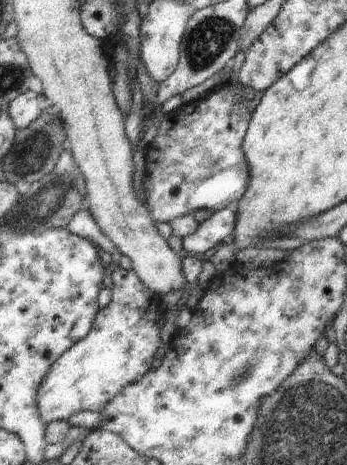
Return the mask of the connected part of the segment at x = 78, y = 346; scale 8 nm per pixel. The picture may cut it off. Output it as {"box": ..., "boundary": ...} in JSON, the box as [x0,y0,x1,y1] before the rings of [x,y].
{"box":[37,266,169,424],"boundary":[[[120,266],[114,269],[114,273],[111,273],[112,277],[112,300],[106,308],[100,308],[96,319],[94,319],[94,324],[92,325],[92,330],[84,339],[78,341],[73,347],[70,347],[51,367],[48,374],[45,376],[43,383],[40,385],[37,396],[37,407],[40,418],[44,424],[48,424],[54,421],[67,421],[68,417],[73,413],[79,411],[96,411],[102,412],[102,409],[118,394],[121,393],[128,385],[137,383],[149,370],[151,370],[152,360],[154,355],[160,346],[163,344],[160,338],[160,332],[168,321],[169,313],[162,307],[160,295],[153,293],[138,279],[138,277],[133,273],[132,270],[126,271]]]}

